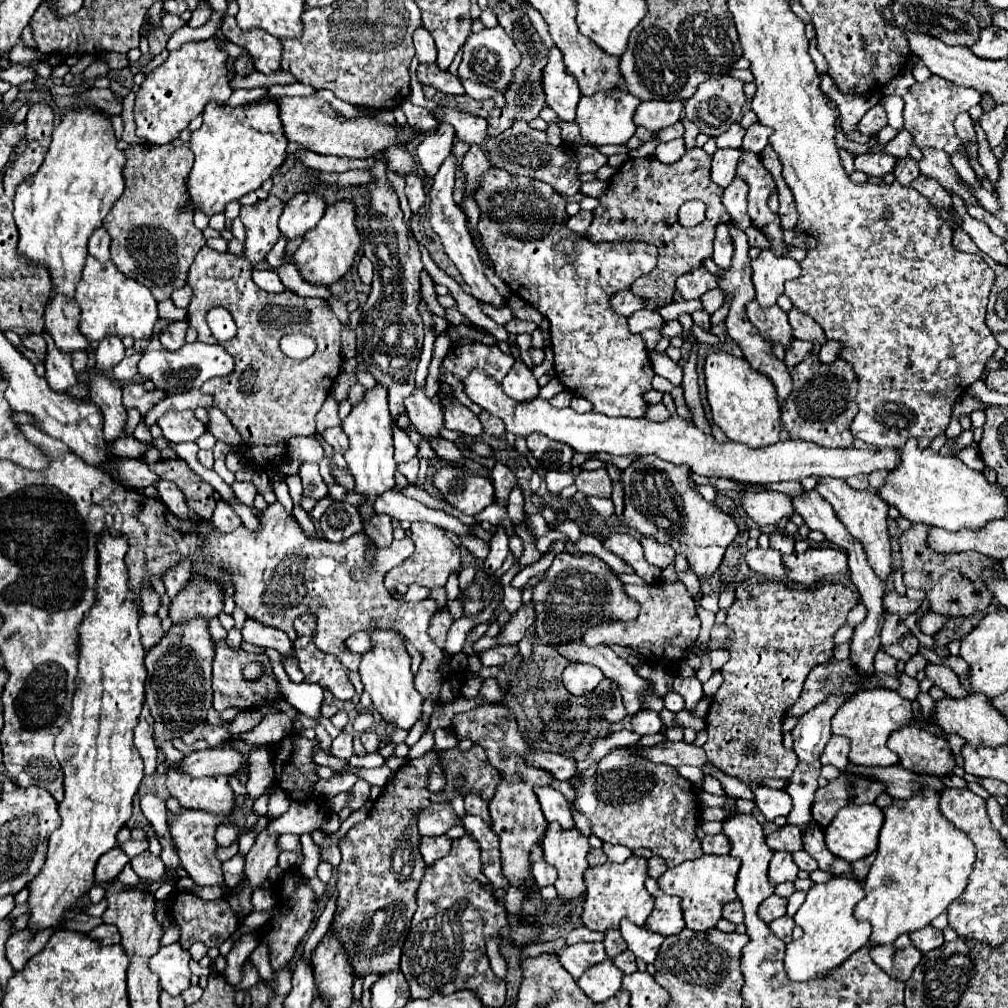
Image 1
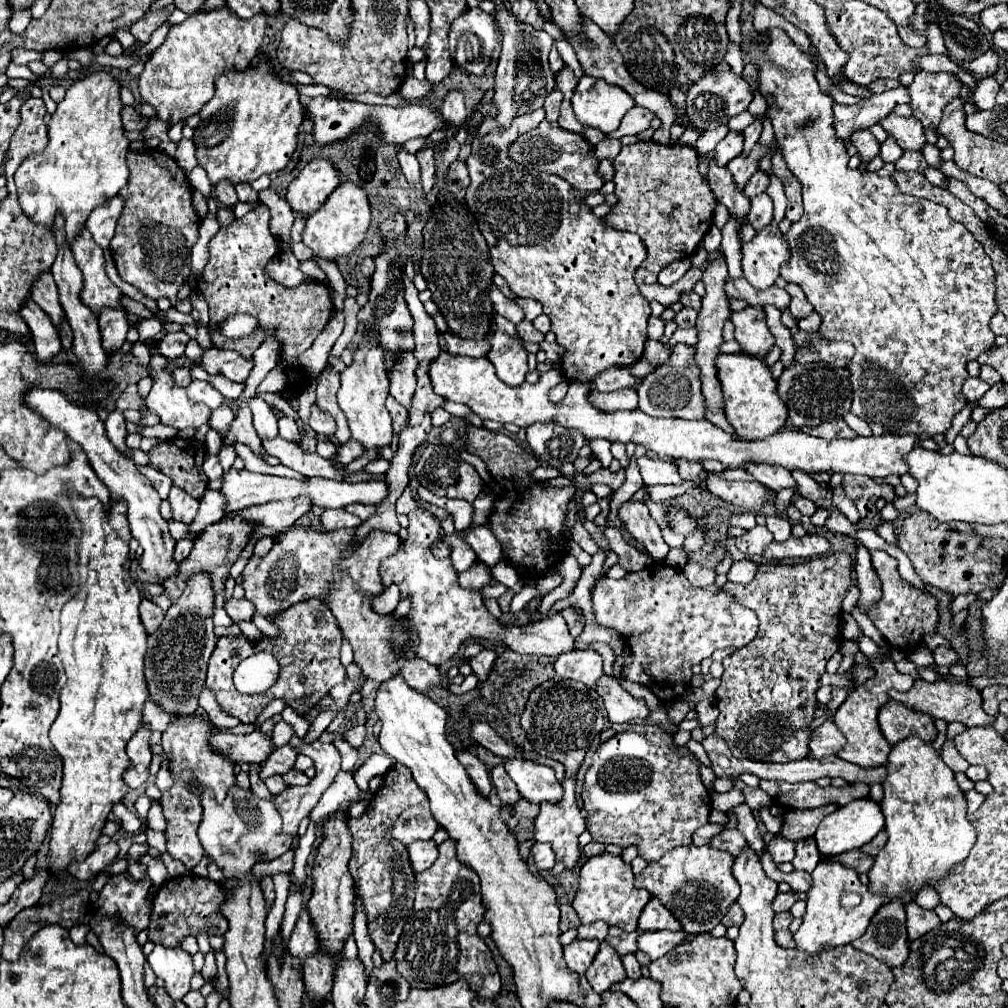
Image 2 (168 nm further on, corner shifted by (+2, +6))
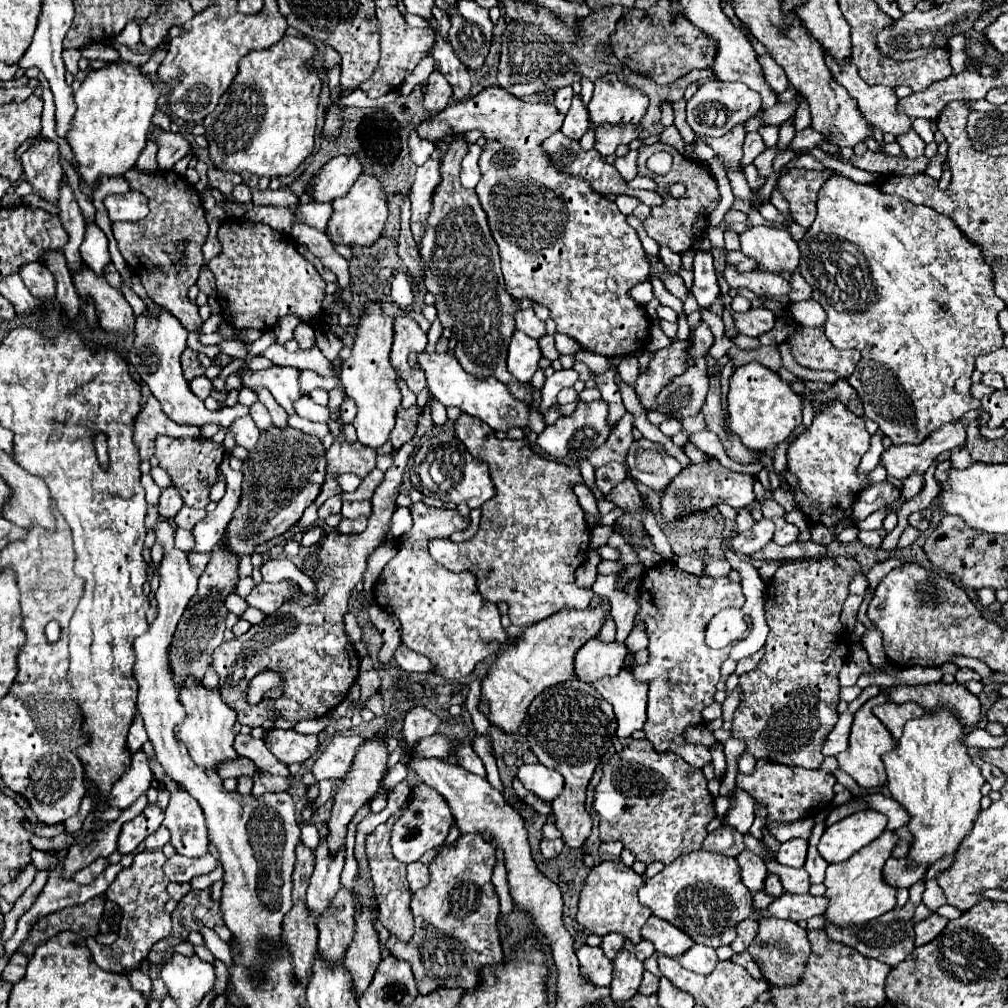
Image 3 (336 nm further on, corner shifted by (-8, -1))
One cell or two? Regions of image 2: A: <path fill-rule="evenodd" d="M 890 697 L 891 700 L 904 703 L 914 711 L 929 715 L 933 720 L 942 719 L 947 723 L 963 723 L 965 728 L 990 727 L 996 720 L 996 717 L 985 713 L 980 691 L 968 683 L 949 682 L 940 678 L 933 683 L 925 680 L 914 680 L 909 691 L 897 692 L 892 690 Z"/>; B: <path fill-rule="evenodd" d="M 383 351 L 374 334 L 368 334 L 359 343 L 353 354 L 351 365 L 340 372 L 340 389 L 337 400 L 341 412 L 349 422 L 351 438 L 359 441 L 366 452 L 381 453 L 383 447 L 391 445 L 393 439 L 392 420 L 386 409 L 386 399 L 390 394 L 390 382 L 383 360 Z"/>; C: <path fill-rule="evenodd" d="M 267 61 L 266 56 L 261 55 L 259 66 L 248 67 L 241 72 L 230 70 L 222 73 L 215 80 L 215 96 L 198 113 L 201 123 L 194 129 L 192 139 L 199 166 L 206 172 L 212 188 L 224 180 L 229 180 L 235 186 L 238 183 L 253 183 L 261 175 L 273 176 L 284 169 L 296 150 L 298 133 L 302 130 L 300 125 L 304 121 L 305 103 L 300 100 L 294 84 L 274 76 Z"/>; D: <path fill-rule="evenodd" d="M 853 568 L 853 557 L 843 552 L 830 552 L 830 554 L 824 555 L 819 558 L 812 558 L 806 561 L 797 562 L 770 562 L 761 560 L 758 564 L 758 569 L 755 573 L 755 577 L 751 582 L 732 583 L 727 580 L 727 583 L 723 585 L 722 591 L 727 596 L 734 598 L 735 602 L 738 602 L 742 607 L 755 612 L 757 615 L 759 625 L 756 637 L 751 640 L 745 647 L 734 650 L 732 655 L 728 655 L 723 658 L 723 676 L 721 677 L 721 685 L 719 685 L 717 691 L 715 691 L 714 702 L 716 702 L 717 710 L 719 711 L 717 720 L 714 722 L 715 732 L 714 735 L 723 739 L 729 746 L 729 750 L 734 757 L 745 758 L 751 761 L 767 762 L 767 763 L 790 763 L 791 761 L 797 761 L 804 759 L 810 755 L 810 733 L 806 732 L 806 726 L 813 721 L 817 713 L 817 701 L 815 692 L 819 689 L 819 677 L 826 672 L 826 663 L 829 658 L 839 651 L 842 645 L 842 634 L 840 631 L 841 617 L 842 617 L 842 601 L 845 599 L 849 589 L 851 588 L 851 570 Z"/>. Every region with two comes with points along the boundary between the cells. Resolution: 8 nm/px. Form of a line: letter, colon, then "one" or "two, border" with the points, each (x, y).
A: one
B: one
C: one
D: one

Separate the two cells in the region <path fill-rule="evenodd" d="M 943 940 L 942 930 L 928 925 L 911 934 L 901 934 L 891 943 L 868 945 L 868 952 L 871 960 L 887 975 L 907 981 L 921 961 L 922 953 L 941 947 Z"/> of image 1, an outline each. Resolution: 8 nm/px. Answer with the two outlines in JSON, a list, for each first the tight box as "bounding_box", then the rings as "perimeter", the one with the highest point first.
[{"bounding_box":[908,925,944,953],"perimeter":[[[928,925],[928,927],[923,927],[913,931],[911,934],[908,934],[911,938],[911,944],[925,953],[931,951],[934,948],[941,947],[941,944],[944,943],[943,932],[942,930],[936,929],[936,927]]]},{"bounding_box":[868,934,921,981],"perimeter":[[[901,934],[893,942],[883,945],[868,945],[871,960],[890,977],[907,981],[921,961],[921,951],[911,944],[908,934]]]}]

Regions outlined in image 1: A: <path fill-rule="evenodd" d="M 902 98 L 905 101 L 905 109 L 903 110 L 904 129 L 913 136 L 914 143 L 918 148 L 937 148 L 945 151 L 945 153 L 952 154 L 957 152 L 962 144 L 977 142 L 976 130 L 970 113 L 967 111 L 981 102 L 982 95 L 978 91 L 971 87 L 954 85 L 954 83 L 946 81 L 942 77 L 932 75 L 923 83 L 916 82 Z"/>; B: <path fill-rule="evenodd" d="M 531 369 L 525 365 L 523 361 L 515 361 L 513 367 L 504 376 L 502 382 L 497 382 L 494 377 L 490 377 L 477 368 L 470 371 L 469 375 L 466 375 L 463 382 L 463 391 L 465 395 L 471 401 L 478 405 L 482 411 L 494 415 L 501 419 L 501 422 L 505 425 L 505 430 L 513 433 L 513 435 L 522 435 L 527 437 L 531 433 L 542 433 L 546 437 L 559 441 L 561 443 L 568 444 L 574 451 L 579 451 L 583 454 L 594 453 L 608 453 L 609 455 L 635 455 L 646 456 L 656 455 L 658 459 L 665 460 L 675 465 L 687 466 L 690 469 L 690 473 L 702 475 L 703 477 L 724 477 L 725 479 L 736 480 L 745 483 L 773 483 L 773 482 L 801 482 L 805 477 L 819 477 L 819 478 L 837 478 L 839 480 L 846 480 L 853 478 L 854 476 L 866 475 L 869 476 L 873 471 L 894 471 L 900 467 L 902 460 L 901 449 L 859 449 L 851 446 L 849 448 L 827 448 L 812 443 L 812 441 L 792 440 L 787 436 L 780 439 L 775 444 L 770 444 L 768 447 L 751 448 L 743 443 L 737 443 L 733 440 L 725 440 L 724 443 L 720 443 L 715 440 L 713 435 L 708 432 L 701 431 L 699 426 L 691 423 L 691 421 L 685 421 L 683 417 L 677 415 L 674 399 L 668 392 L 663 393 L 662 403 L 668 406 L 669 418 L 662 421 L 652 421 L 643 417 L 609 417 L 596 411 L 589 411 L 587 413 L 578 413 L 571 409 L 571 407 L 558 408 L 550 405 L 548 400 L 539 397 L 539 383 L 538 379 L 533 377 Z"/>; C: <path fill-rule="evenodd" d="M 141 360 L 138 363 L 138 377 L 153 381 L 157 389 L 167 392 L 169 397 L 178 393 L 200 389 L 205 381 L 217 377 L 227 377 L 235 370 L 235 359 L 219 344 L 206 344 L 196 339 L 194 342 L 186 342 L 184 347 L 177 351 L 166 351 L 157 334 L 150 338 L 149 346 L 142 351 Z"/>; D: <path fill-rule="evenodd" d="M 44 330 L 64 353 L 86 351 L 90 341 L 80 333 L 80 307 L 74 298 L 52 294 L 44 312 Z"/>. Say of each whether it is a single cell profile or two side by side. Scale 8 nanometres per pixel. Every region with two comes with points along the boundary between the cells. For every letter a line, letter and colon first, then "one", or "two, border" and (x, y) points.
A: two, border (966, 112), (961, 112), (952, 122), (954, 134), (962, 143)
B: two, border (502, 382), (503, 391), (514, 400), (528, 400), (538, 396)
C: one
D: one

